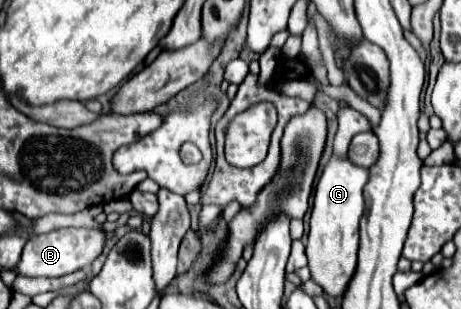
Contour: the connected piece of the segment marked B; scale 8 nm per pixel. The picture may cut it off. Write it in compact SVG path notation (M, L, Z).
M85 227L55 229L49 235L37 235L27 241L19 261L19 273L27 277L61 277L77 269L89 269L91 263L101 255L103 247L105 247L103 229L85 229Z

